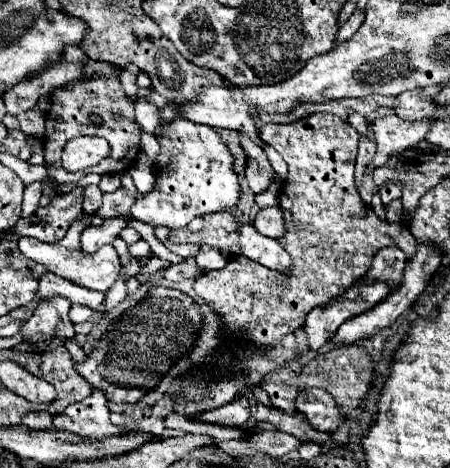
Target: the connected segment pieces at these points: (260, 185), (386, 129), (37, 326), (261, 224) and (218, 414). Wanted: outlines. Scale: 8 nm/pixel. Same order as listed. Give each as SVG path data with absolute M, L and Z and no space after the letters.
M239 134L239 136L241 136L241 144L243 144L245 152L247 152L245 178L249 182L249 188L255 194L261 194L271 186L271 182L275 178L275 172L273 172L269 160L267 160L267 154L263 152L263 148L253 144L253 140L247 134Z
M385 116L373 120L373 132L375 132L376 155L369 164L365 174L371 174L375 168L384 165L391 152L401 152L405 148L417 146L419 140L425 138L429 130L429 122L409 122L401 120L399 116Z
M53 298L49 302L41 300L33 312L33 316L23 324L21 336L27 344L49 344L53 338L61 338L63 346L71 352L75 362L85 360L83 348L75 340L75 328L69 320L67 312L71 308L71 302L65 298Z
M265 208L259 212L259 216L255 218L255 230L271 236L271 238L281 238L285 234L285 226L283 226L283 214L279 208Z
M237 398L227 406L203 412L197 418L201 422L215 422L223 426L243 426L249 420L249 402L245 398Z

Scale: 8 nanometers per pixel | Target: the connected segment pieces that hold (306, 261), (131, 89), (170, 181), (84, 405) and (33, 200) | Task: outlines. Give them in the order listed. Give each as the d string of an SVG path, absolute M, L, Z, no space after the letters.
M311 114L309 118L303 118L293 124L269 124L259 132L259 136L265 144L275 148L289 166L287 182L283 186L283 192L279 194L279 206L281 210L291 214L291 224L285 224L287 234L279 242L293 258L293 276L287 278L245 256L239 256L235 260L229 260L229 264L223 270L211 270L207 274L201 274L195 282L195 290L219 314L225 326L225 342L247 342L251 346L271 348L275 340L301 328L305 316L313 308L325 306L327 302L337 298L337 294L343 294L343 290L353 286L355 280L363 278L377 250L385 246L397 246L405 252L407 260L411 260L411 256L415 256L417 250L417 240L409 234L405 226L379 220L375 212L361 202L361 196L355 190L353 182L359 134L349 122L343 122L341 118L331 114Z
M123 70L121 72L121 76L119 76L119 80L121 80L121 84L123 84L123 88L127 90L127 94L129 96L137 96L137 76L135 74L131 74L131 72L127 72L127 70Z
M175 118L169 124L163 124L155 132L155 138L161 146L155 164L157 164L157 182L153 192L145 198L139 198L127 216L115 216L103 220L101 226L89 226L81 234L83 252L97 252L105 244L113 244L117 234L131 220L141 220L151 226L169 226L185 228L193 218L207 216L215 212L231 210L239 204L239 182L233 170L233 154L227 144L221 140L217 130L209 126L199 126L183 118Z
M93 390L89 398L79 404L71 404L63 414L57 414L53 418L53 426L93 440L107 438L111 434L127 434L127 426L115 426L109 420L107 404L105 394L101 390Z
M33 182L25 186L25 202L23 202L21 214L29 216L39 206L39 198L41 198L41 182Z

